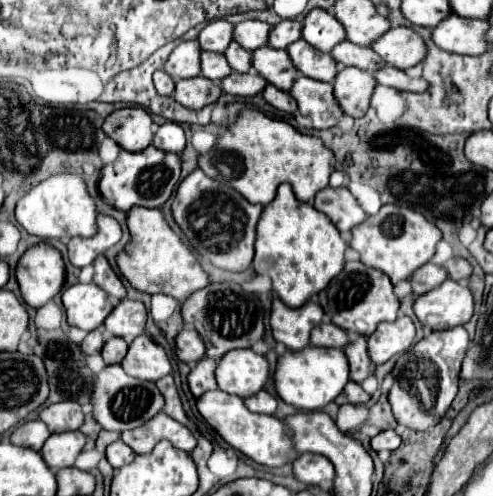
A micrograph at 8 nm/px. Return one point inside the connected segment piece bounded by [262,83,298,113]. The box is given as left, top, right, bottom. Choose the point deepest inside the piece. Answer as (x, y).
(281, 100)

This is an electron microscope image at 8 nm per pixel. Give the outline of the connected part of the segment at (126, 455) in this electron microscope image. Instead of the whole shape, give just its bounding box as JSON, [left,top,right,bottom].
[106,441,136,469]

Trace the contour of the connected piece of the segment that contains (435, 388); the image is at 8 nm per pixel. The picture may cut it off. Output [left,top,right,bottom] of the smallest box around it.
[388,327,470,431]

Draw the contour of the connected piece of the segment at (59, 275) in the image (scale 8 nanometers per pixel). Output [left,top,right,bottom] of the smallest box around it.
[16,243,64,307]

